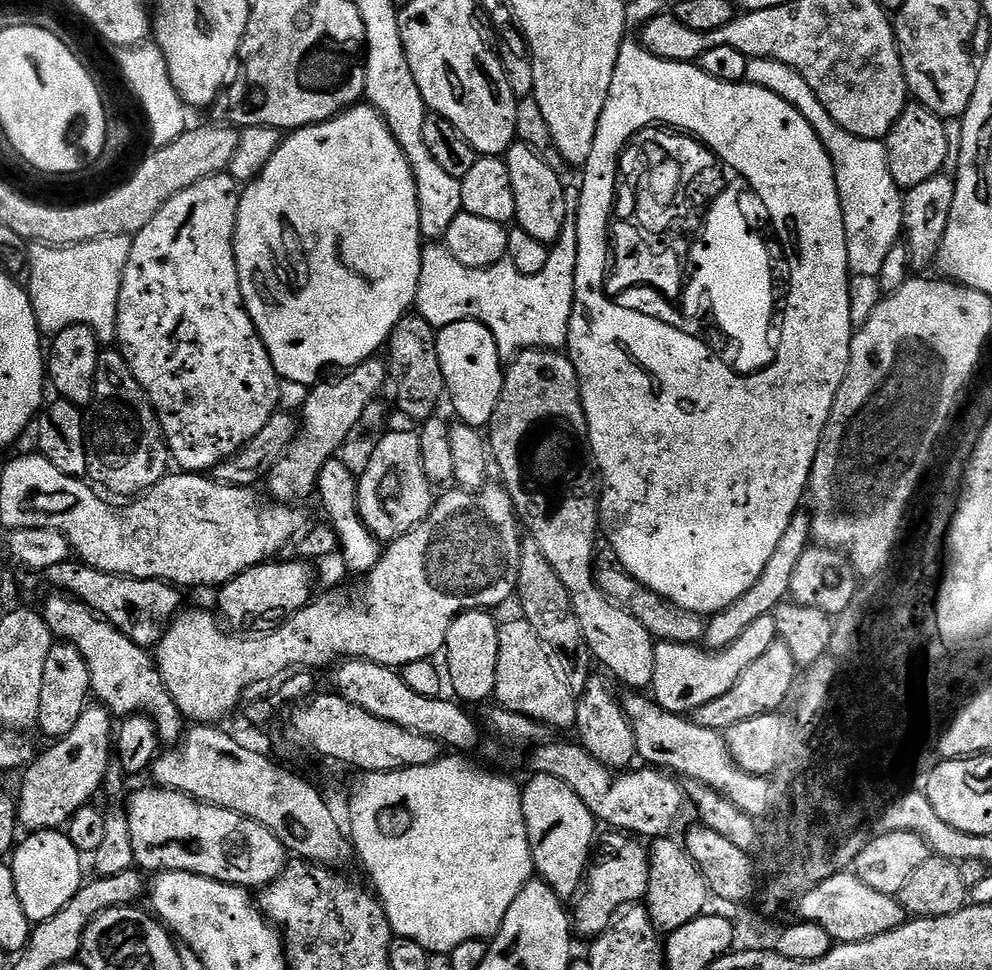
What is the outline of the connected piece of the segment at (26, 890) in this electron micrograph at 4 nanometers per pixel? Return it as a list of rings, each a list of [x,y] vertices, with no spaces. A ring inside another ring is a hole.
[[[60,830],[34,832],[25,837],[11,853],[10,867],[14,874],[14,890],[18,890],[18,902],[22,902],[26,918],[37,925],[46,922],[46,918],[54,918],[54,914],[58,914],[58,910],[62,910],[62,906],[66,906],[66,902],[78,894],[85,879],[84,868],[80,865],[82,853]]]

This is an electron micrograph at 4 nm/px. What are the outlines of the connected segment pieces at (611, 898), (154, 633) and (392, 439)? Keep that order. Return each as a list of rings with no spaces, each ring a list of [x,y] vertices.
[[[620,830],[605,831],[604,852],[612,856],[612,860],[604,860],[601,864],[593,863],[586,873],[582,891],[575,897],[576,909],[570,912],[570,923],[575,935],[595,938],[606,930],[614,910],[623,904],[634,904],[645,899],[648,893],[648,854],[639,839]]]
[[[69,560],[66,563],[56,564],[48,569],[46,578],[59,591],[75,596],[90,606],[97,615],[103,617],[109,624],[115,626],[120,632],[131,638],[136,645],[147,648],[155,647],[164,636],[165,630],[173,618],[181,611],[183,593],[175,585],[161,580],[138,580],[132,577],[111,575],[109,572],[99,571],[82,562]]]
[[[388,432],[376,444],[364,473],[360,472],[356,486],[356,504],[362,522],[381,542],[397,540],[428,517],[434,503],[434,485],[422,470],[422,446],[419,435],[412,432]]]

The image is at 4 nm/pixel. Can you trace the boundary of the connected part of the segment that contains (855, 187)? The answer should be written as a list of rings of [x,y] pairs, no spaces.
[[[749,59],[746,81],[762,90],[770,90],[770,94],[778,94],[778,98],[790,102],[790,106],[794,106],[794,110],[810,122],[814,134],[818,134],[822,146],[830,154],[836,171],[836,185],[846,226],[849,273],[852,276],[879,277],[886,254],[890,254],[901,239],[904,223],[903,195],[890,174],[887,145],[883,141],[858,138],[842,130],[842,126],[830,118],[830,110],[818,102],[818,94],[814,94],[814,90],[797,77],[795,70],[782,62]]]

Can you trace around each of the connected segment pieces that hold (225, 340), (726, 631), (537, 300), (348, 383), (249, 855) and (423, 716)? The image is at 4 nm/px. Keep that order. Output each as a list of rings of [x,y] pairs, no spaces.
[[[221,174],[200,180],[194,186],[182,190],[177,196],[172,196],[154,214],[149,224],[136,233],[132,240],[130,258],[126,262],[126,270],[120,287],[120,301],[118,302],[118,326],[116,338],[119,351],[124,353],[124,358],[131,375],[135,376],[140,387],[144,389],[156,417],[160,419],[160,429],[164,431],[164,440],[168,444],[168,450],[173,461],[181,464],[183,471],[188,474],[204,474],[209,470],[215,470],[224,460],[230,459],[232,453],[239,452],[244,445],[256,437],[258,430],[270,422],[270,418],[278,411],[280,402],[280,381],[276,368],[272,365],[270,354],[250,318],[250,314],[244,309],[244,299],[240,289],[238,278],[238,266],[236,265],[236,251],[232,245],[236,241],[236,215],[240,205],[241,189],[236,188],[238,180],[235,175]]]
[[[807,515],[795,516],[790,526],[786,526],[786,534],[782,534],[778,547],[774,549],[774,554],[770,554],[770,562],[766,562],[766,568],[762,570],[758,580],[730,606],[707,617],[702,640],[709,649],[730,646],[730,642],[734,642],[750,622],[769,615],[779,604],[785,603],[789,595],[790,578],[793,577],[794,566],[798,566],[798,558],[802,558],[805,548],[809,547],[811,530],[812,522]]]
[[[568,211],[566,214],[566,222],[564,223],[564,229],[560,235],[559,240],[556,241],[554,247],[549,251],[548,261],[544,269],[538,274],[533,276],[527,276],[517,270],[512,261],[505,258],[499,260],[497,264],[491,264],[489,268],[471,268],[466,266],[462,262],[458,262],[458,258],[454,258],[454,254],[450,254],[450,250],[443,243],[437,242],[437,244],[429,243],[425,247],[422,254],[422,274],[420,275],[420,281],[418,282],[418,294],[416,295],[416,302],[414,305],[415,311],[432,326],[434,329],[442,329],[446,326],[450,326],[454,322],[459,320],[477,320],[479,324],[485,324],[485,326],[494,334],[501,353],[519,354],[530,348],[547,348],[549,350],[560,350],[568,343],[568,327],[570,326],[570,318],[572,317],[572,307],[574,306],[574,274],[576,273],[576,263],[578,262],[578,230],[576,229],[576,214],[575,211]]]
[[[380,358],[364,360],[355,368],[340,374],[337,380],[325,379],[309,391],[298,416],[298,431],[292,439],[292,445],[284,451],[282,458],[266,477],[266,485],[272,491],[273,501],[300,502],[296,500],[304,500],[317,491],[322,466],[340,452],[338,450],[347,442],[348,435],[356,427],[361,427],[368,407],[381,399],[380,391],[383,390],[384,383],[387,380],[389,383],[390,380],[390,368],[385,364]]]
[[[151,787],[140,788],[132,797],[130,797],[131,795],[127,797],[127,800],[129,800],[128,808],[126,807],[126,815],[128,818],[128,829],[130,830],[130,842],[134,842],[134,858],[136,859],[136,864],[141,869],[149,868],[149,873],[152,874],[158,872],[193,872],[194,874],[205,876],[211,880],[217,880],[223,884],[234,884],[249,890],[259,890],[265,888],[267,884],[272,882],[284,868],[286,863],[286,850],[282,846],[282,842],[278,842],[278,838],[274,838],[274,834],[266,826],[262,826],[245,816],[240,816],[234,810],[226,810],[213,804],[203,804],[202,801],[196,800],[184,792],[176,792],[173,788]]]
[[[348,658],[336,670],[335,691],[345,696],[350,702],[354,702],[356,706],[362,706],[362,710],[370,710],[370,714],[378,718],[394,722],[406,730],[414,730],[418,734],[434,738],[441,745],[449,744],[452,747],[449,749],[459,750],[464,754],[468,754],[471,748],[479,746],[480,732],[482,736],[481,725],[477,717],[475,720],[467,712],[469,709],[463,703],[452,698],[444,700],[445,698],[440,696],[418,694],[415,690],[410,690],[410,686],[406,686],[406,682],[400,677],[397,669],[387,668],[369,660]]]

